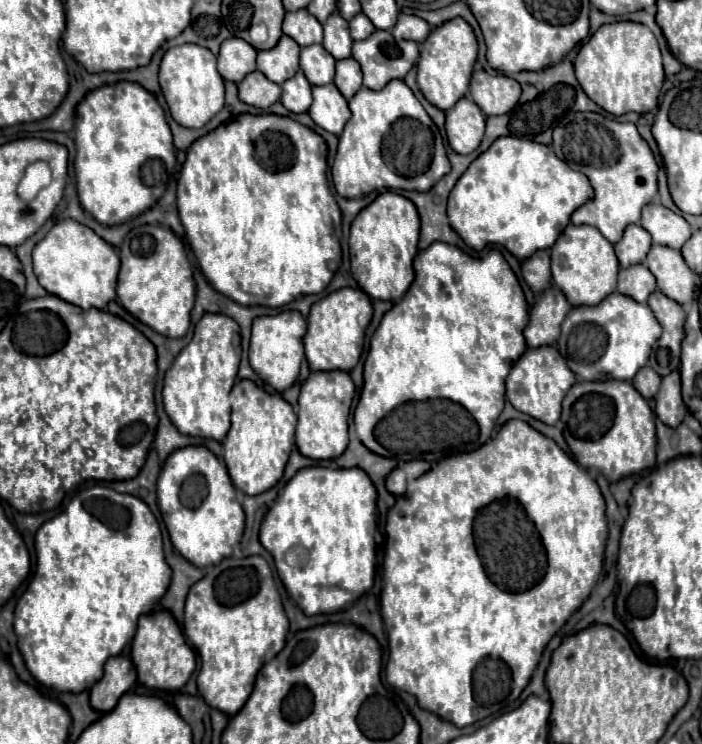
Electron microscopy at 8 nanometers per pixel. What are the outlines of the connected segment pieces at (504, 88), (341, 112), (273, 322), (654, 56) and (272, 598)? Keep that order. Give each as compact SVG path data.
M475 69L469 93L487 117L503 115L517 105L521 95L521 85L511 77L489 75L485 69Z
M329 83L313 87L313 105L309 115L325 131L341 135L347 119L351 117L351 111L347 107L347 99L341 95L335 83Z
M287 309L277 315L263 315L253 321L249 363L275 393L291 387L297 381L299 365L305 357L303 343L301 343L305 329L307 329L307 323L297 309Z
M617 21L601 25L595 35L579 49L573 67L587 97L607 113L647 113L657 107L657 97L665 79L663 63L657 39L643 23Z
M229 557L213 565L187 595L183 629L201 659L197 675L199 693L211 707L235 715L247 701L257 671L283 649L289 631L289 621L267 561L263 557Z

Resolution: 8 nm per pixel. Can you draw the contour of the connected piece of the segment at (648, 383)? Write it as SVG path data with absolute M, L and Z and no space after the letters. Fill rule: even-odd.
M649 365L643 367L643 369L635 375L635 379L633 379L635 389L637 389L645 399L655 397L657 389L659 389L659 383L661 383L661 377L659 377Z

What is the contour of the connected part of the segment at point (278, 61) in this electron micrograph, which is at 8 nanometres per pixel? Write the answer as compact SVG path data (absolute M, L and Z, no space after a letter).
M283 35L273 49L257 53L257 69L281 85L299 71L299 51L301 47L289 35Z

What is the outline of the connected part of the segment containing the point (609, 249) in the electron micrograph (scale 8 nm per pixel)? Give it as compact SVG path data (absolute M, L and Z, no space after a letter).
M569 223L551 247L551 275L553 283L567 295L571 305L579 303L599 303L617 289L619 261L615 259L613 245L601 235L599 229L591 225Z

